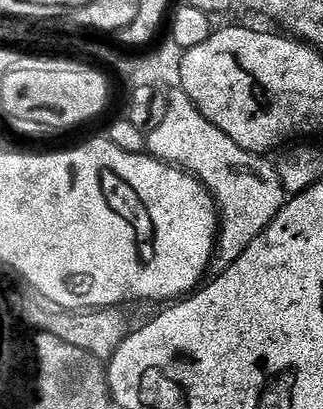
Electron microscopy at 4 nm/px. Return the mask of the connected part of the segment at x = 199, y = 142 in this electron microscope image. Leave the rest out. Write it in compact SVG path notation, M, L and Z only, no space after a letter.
M181 90L174 91L167 92L167 113L161 121L161 126L157 126L157 130L146 133L146 151L162 163L175 165L176 168L191 173L211 192L218 208L218 240L215 242L213 264L216 269L222 270L237 262L237 258L245 254L249 242L253 242L253 238L260 236L269 226L269 222L277 218L277 214L288 199L287 191L281 186L278 167L272 161L271 164L267 161L270 159L253 152L246 152L241 146L237 146L233 138L217 130L217 126L213 126L209 118L199 113L189 94Z

